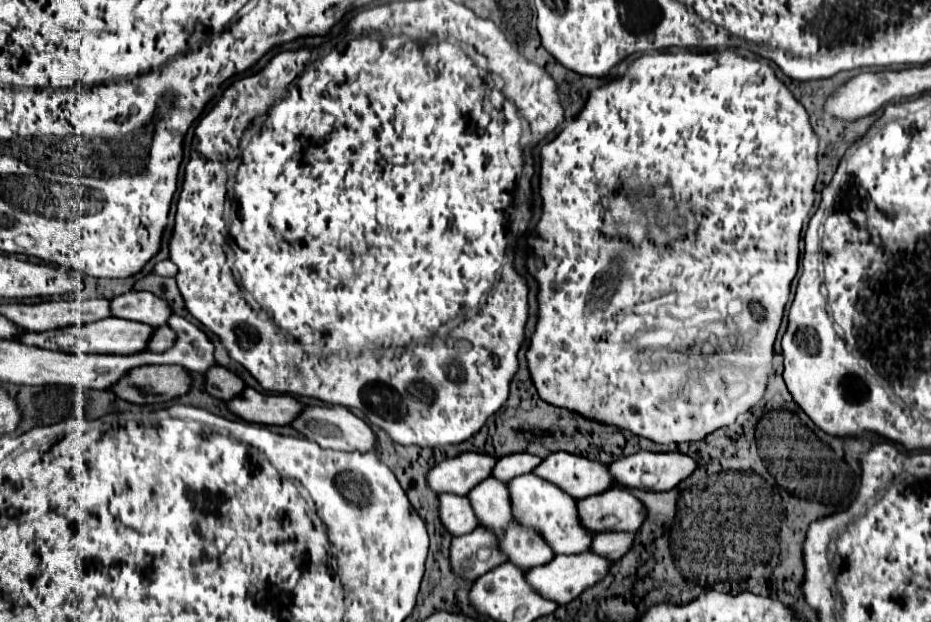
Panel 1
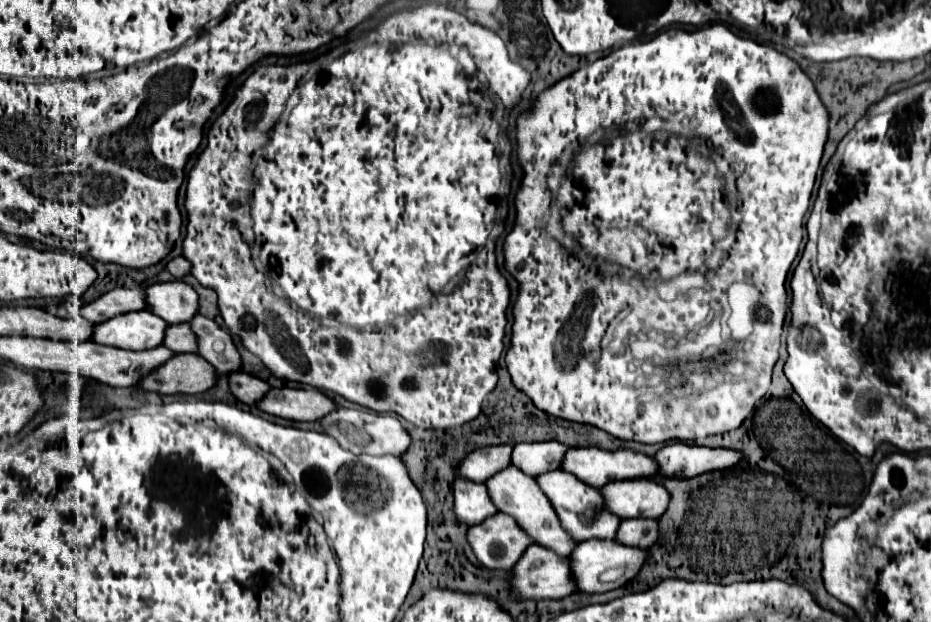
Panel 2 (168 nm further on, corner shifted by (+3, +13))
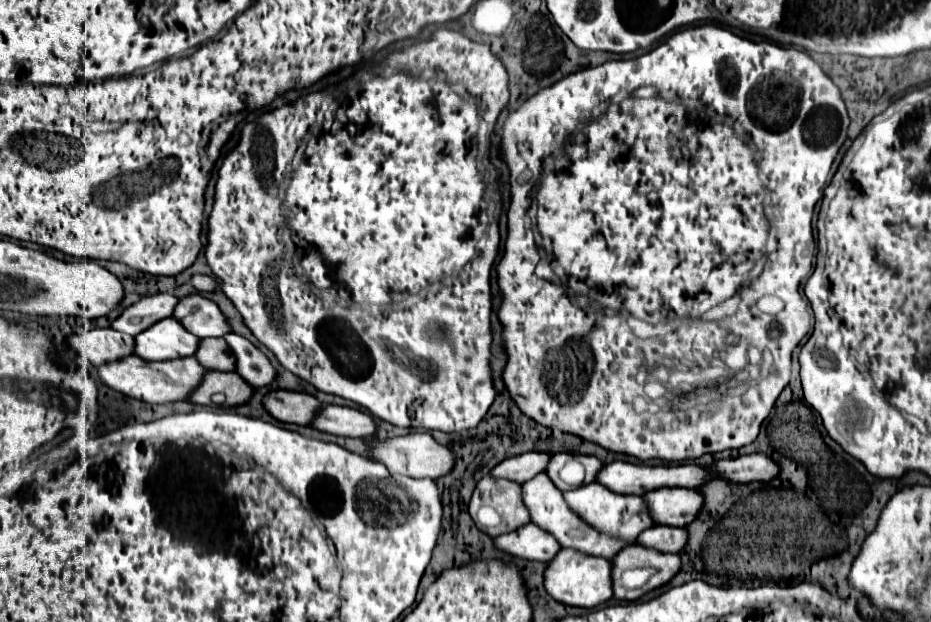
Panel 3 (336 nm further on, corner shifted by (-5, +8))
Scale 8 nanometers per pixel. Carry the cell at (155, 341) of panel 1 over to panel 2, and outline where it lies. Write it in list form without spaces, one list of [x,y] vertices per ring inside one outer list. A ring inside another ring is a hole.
[[[190,323],[170,325],[164,345],[174,353],[198,353],[198,339],[190,327]]]

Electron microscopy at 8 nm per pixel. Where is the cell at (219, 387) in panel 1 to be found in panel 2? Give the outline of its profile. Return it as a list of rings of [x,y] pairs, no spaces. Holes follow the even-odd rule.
[[[238,371],[238,373],[230,375],[230,389],[242,403],[256,405],[256,401],[262,401],[264,395],[272,387],[266,381],[258,379],[258,377],[252,377],[252,375],[244,373],[244,371]]]

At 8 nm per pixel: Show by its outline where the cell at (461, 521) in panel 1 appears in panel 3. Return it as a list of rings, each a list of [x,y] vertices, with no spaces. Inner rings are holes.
[[[484,476],[476,484],[476,490],[470,500],[470,516],[474,518],[476,526],[492,538],[498,534],[516,530],[530,522],[528,510],[524,508],[522,498],[520,498],[520,484],[510,482],[510,480],[494,480],[490,476]],[[480,506],[492,506],[502,516],[502,522],[494,528],[480,526],[476,518],[476,512]]]

